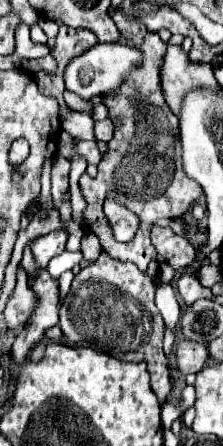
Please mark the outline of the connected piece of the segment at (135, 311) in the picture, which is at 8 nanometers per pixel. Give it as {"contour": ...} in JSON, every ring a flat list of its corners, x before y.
{"contour":[[101,251,95,263,83,267,71,285,63,305,61,305,61,331,65,339,73,345,91,347,95,351,109,353,117,359,145,359,151,385,159,399,165,403,171,385,169,385,169,365,163,353,163,333,165,325,161,313,155,305,155,291,159,283,159,265,149,265,147,271,137,269,137,265,127,261,117,261]]}

